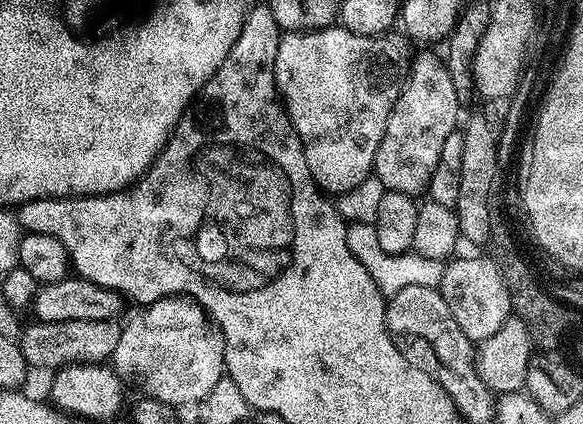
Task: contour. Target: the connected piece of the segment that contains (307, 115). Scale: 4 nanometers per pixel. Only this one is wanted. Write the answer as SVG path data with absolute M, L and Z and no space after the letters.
M327 27L325 29L315 29L313 31L286 31L280 39L280 47L276 51L276 63L274 64L274 81L278 84L278 95L283 105L286 107L286 114L290 117L292 127L304 147L304 159L308 163L308 171L312 179L317 183L318 188L330 195L341 195L352 191L364 179L371 176L376 151L380 147L380 139L384 139L384 127L388 127L388 115L396 103L396 99L402 93L402 87L410 76L410 62L412 60L411 42L407 40L401 32L387 31L378 34L377 37L368 35L356 35L352 31L341 27Z

